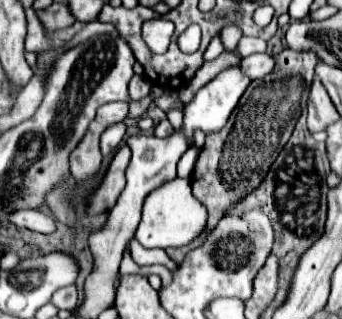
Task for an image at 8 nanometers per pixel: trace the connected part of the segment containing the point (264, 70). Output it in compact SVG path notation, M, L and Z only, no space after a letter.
M254 53L250 57L244 57L240 61L240 67L248 77L260 79L276 67L276 59L274 59L274 55L268 55L268 53Z

